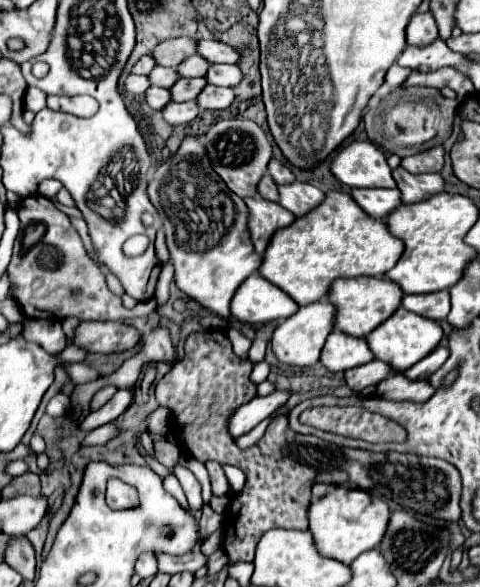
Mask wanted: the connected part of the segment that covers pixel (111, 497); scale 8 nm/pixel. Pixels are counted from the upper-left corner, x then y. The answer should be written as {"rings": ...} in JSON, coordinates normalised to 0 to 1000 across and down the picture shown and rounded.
{"rings":[[[235,816],[223,823],[221,859],[233,869],[271,869],[283,865],[292,852],[288,852],[288,838],[275,828],[258,825],[248,816]]]}

